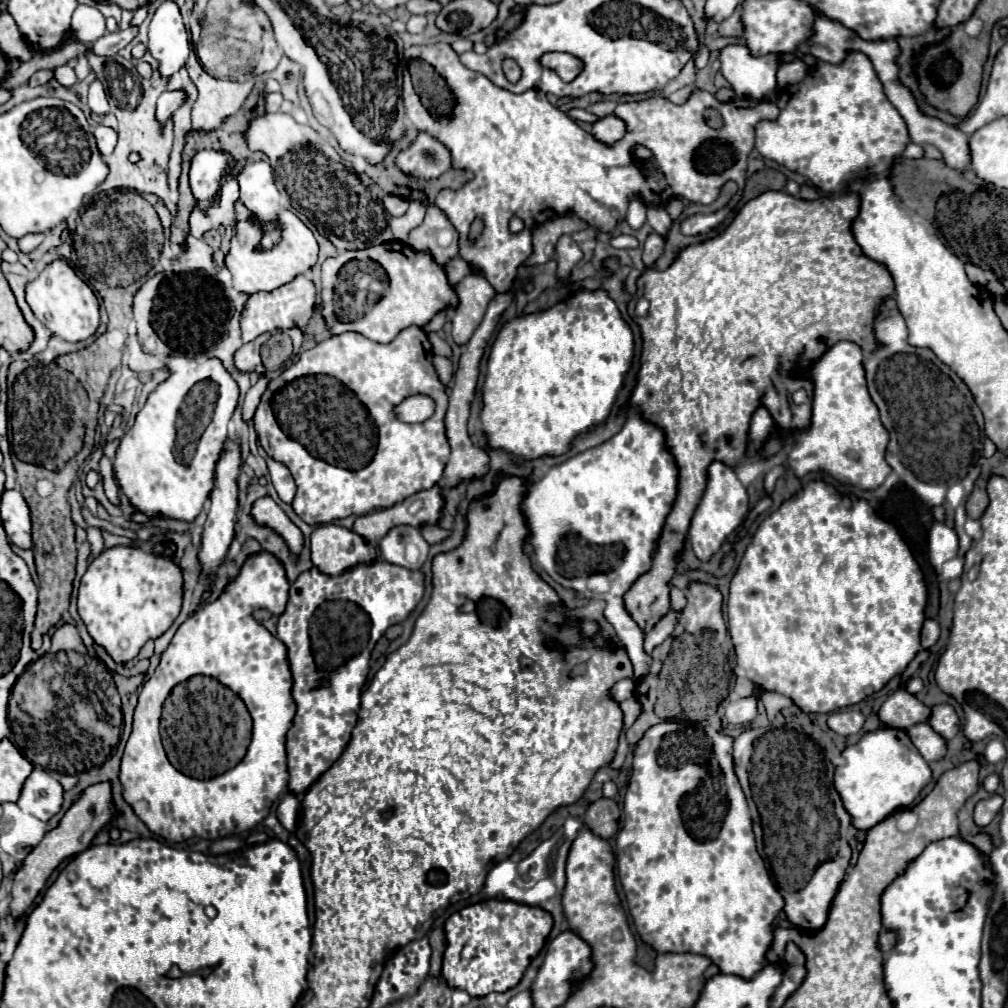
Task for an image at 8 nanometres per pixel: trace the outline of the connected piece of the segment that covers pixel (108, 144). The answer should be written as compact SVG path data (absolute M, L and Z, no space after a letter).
M96 126L94 128L94 138L96 138L96 146L98 146L102 156L108 156L116 146L116 132L112 128Z

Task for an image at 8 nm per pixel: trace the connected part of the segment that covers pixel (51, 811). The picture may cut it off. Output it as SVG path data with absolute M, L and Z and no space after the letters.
M34 765L30 776L28 776L26 782L24 782L24 788L22 788L22 794L20 794L20 800L18 800L20 810L36 816L36 818L42 820L42 822L48 822L54 814L58 814L58 810L62 808L62 792L64 792L64 790L62 790L62 786L60 786L60 782L56 780L54 774L59 773L44 770L41 766Z

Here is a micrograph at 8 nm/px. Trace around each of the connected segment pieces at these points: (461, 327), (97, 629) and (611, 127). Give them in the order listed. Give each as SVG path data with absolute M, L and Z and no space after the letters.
M472 274L458 282L456 286L458 306L452 316L452 338L456 344L466 344L482 322L490 300L496 296L496 290L488 284L484 276Z
M124 546L104 550L104 554L88 566L78 592L78 612L88 634L114 658L114 662L132 660L146 640L164 634L176 620L180 606L180 568L172 560Z
M608 114L594 122L592 136L604 144L614 144L626 134L626 124L616 114Z

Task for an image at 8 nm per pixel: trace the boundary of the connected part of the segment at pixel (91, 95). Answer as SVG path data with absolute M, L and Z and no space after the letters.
M94 80L92 86L90 86L90 92L88 92L88 106L94 114L98 116L106 116L110 112L110 106L108 106L108 96L104 92L104 86Z

